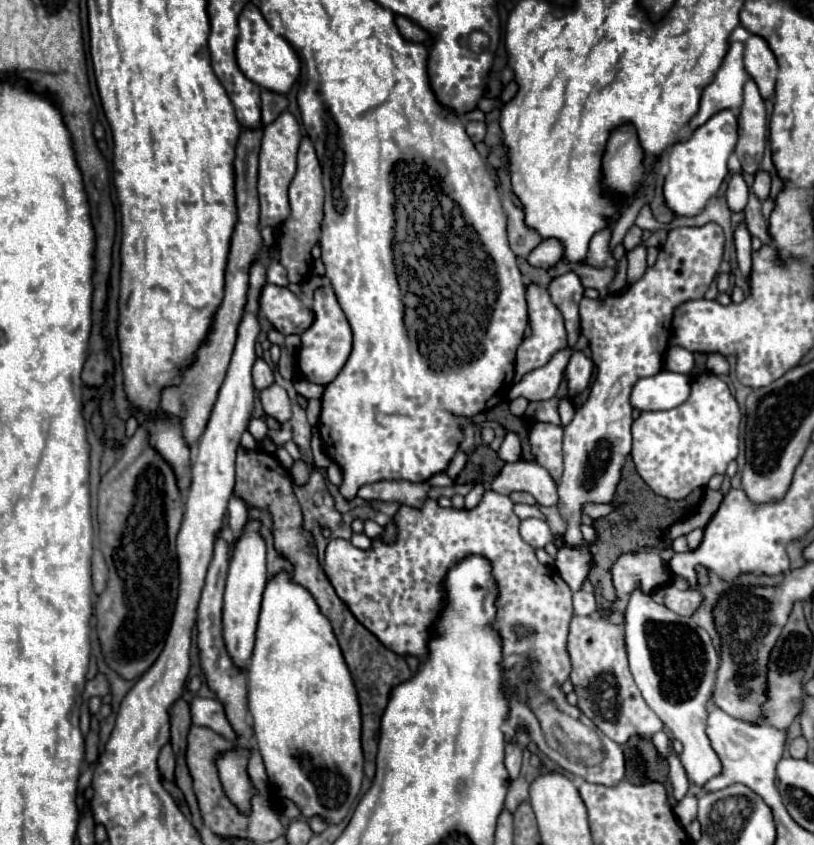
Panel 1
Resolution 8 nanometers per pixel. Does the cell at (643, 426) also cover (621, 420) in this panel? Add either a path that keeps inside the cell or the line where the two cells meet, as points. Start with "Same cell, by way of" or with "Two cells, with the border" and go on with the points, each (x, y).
Two cells, with the border (629, 456), (632, 448), (631, 426), (635, 420)

